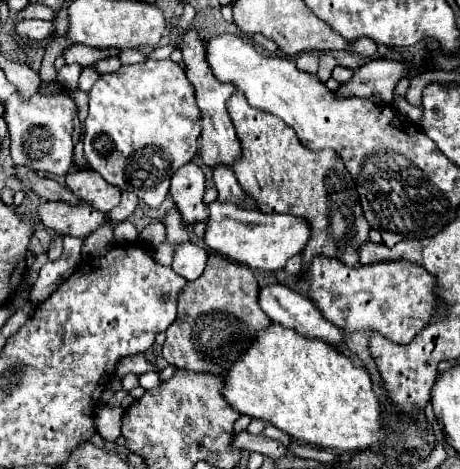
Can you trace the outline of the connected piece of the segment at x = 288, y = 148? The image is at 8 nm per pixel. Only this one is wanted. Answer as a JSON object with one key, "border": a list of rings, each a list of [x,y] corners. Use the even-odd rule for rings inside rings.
{"border":[[[240,90],[232,94],[226,108],[242,146],[240,158],[232,164],[242,190],[256,198],[262,212],[294,214],[310,222],[312,236],[302,252],[302,268],[306,268],[314,256],[340,258],[344,264],[356,266],[358,246],[368,240],[370,226],[362,216],[354,180],[344,168],[342,158],[334,150],[314,152],[304,148],[292,128],[276,116],[250,108]]]}

